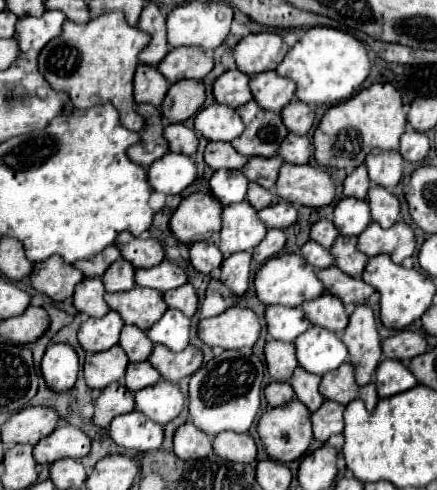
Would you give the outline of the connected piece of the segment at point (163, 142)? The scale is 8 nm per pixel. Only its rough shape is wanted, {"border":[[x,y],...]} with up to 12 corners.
{"border":[[138,104],[146,118],[142,140],[132,146],[132,162],[148,168],[168,152],[160,108]]}

